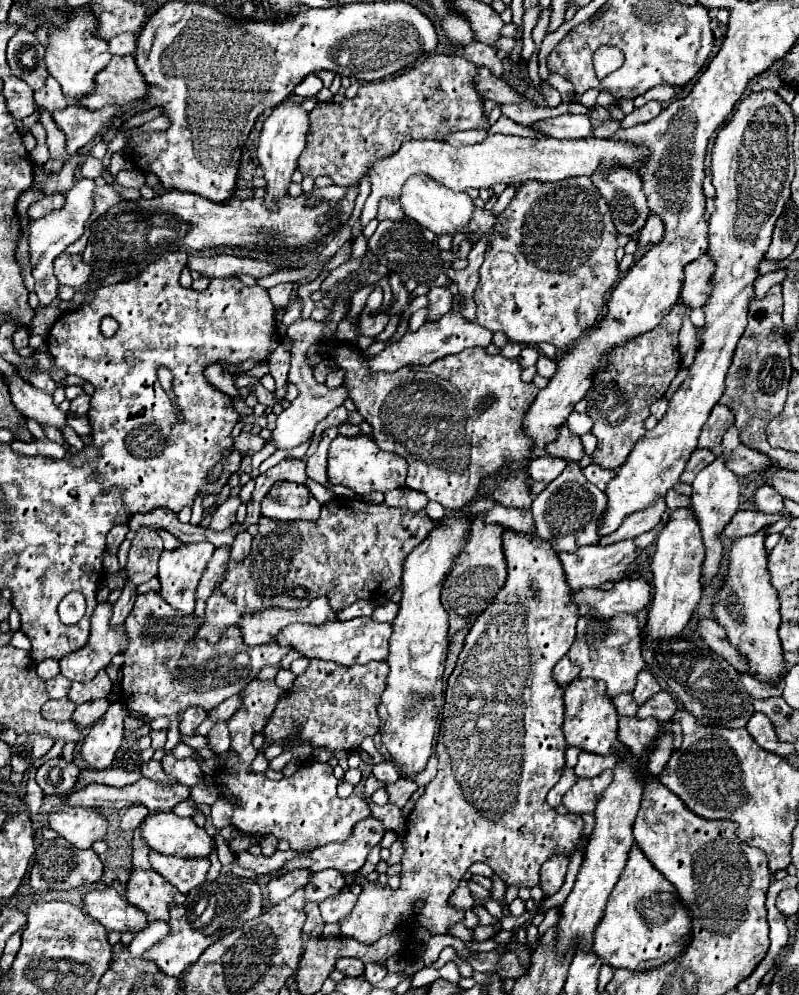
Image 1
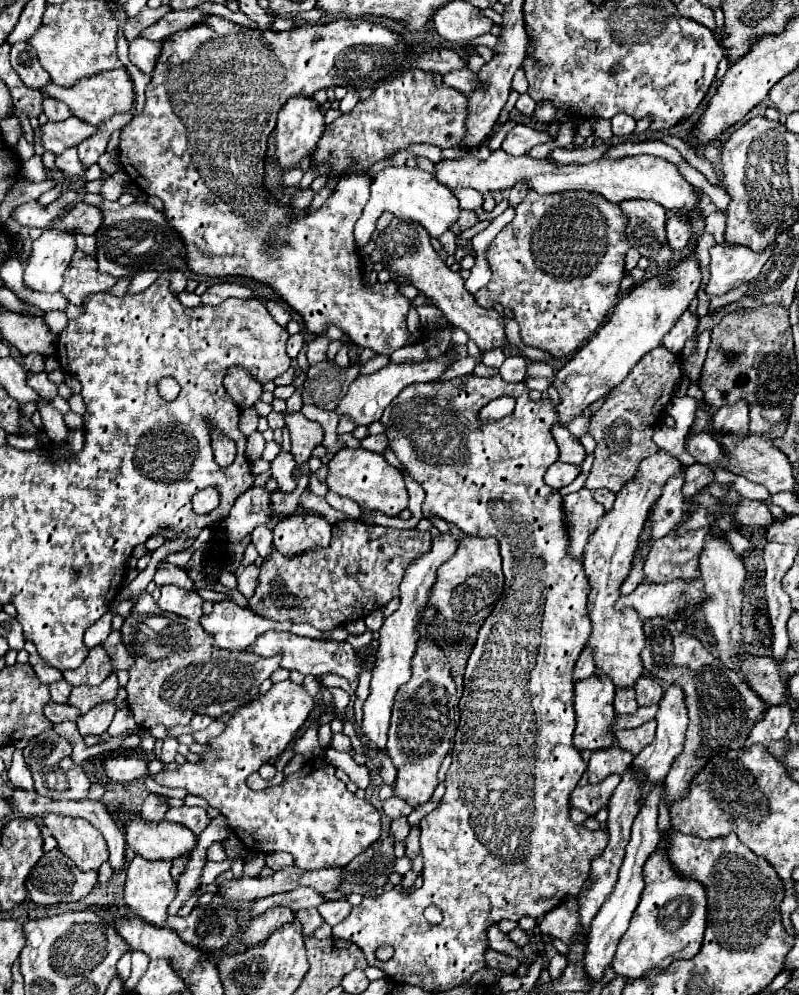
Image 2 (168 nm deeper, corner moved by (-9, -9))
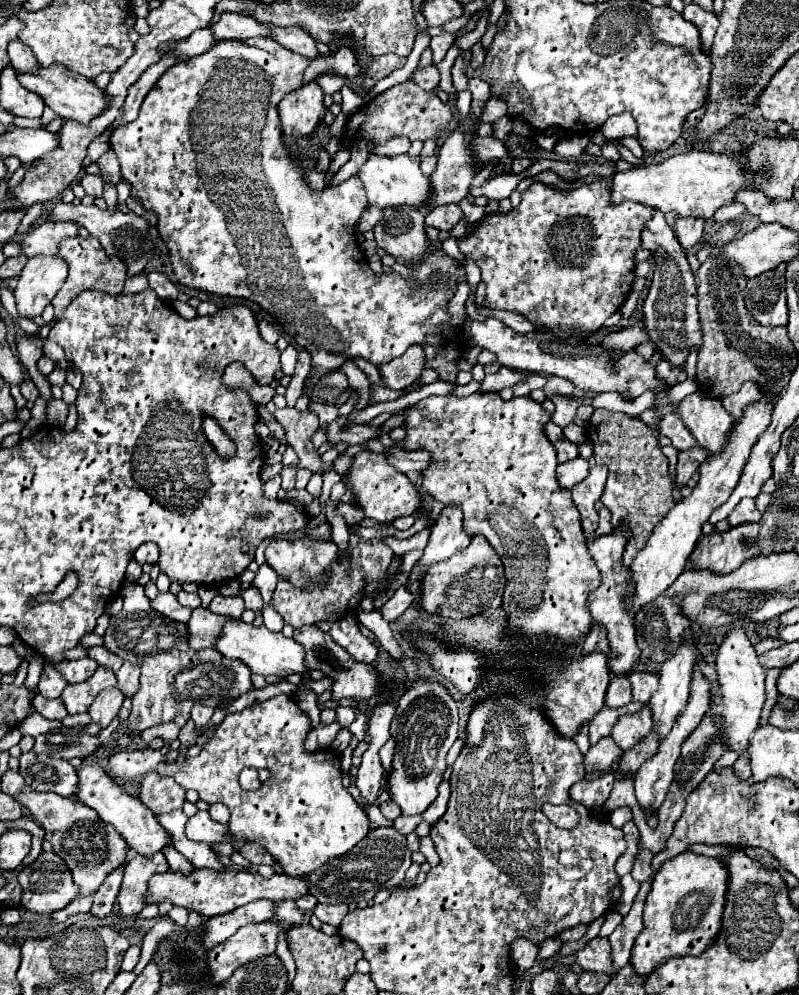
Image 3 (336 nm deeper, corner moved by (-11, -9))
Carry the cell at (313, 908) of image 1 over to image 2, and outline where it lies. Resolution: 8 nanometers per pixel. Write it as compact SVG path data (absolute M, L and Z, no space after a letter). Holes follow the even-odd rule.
M303 909L303 911L297 911L295 913L297 921L303 925L303 935L305 937L311 937L315 933L315 929L319 929L325 921L323 917L317 913L317 909Z

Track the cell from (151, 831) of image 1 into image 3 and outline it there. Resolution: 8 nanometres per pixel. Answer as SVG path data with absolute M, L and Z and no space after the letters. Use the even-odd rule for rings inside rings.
M97 763L81 765L81 767L77 767L77 777L79 777L79 785L77 785L75 797L77 797L81 803L85 803L87 807L95 809L103 823L113 825L113 827L121 833L121 837L127 841L127 845L129 845L131 849L135 849L139 855L157 853L157 851L161 851L165 845L171 843L169 835L167 835L165 829L157 823L157 819L155 819L155 815L151 813L151 809L149 809L147 805L143 805L137 797L129 795L121 785L117 785L101 765L97 765Z

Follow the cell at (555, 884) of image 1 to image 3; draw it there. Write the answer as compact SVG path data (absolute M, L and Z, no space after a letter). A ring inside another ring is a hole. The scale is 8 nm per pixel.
M595 937L595 941L589 941L585 945L585 949L577 953L577 963L585 971L607 973L609 977L613 977L617 973L617 969L613 967L613 961L611 961L611 945L609 945L609 939Z

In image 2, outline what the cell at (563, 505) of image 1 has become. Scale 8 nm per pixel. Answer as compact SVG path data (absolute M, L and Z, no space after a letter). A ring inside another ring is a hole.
M579 489L563 499L563 521L567 529L567 553L575 559L583 557L589 537L595 533L599 519L605 515L603 505L593 499L593 491Z

